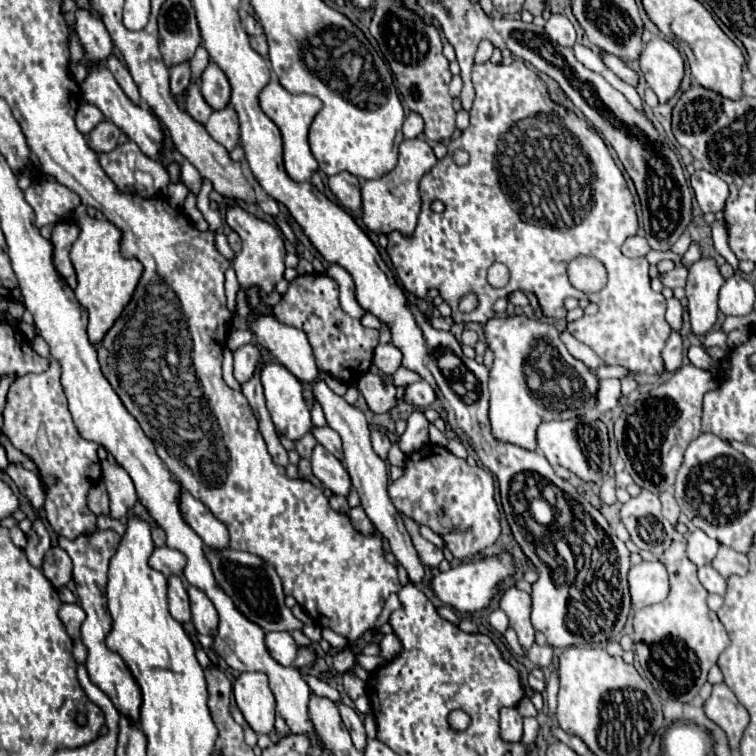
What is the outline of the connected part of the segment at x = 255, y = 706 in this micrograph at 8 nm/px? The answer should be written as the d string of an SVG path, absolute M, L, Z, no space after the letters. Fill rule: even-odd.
M242 672L234 682L234 698L256 734L274 730L274 694L264 672Z

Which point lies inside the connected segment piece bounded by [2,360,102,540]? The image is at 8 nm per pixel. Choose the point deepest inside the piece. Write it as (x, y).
(37, 421)

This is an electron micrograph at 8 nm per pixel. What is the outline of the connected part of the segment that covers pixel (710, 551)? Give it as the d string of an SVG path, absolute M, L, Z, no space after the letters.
M692 530L688 534L688 558L696 564L696 566L704 566L710 564L718 552L718 540L706 536L702 530Z

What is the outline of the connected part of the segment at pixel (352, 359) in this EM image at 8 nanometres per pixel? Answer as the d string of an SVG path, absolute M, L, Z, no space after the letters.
M306 274L292 280L288 292L274 306L274 314L282 322L294 324L306 332L320 372L328 372L346 384L358 382L368 372L374 348L378 346L378 330L364 328L360 320L350 318L340 308L338 284L334 284L326 274Z

